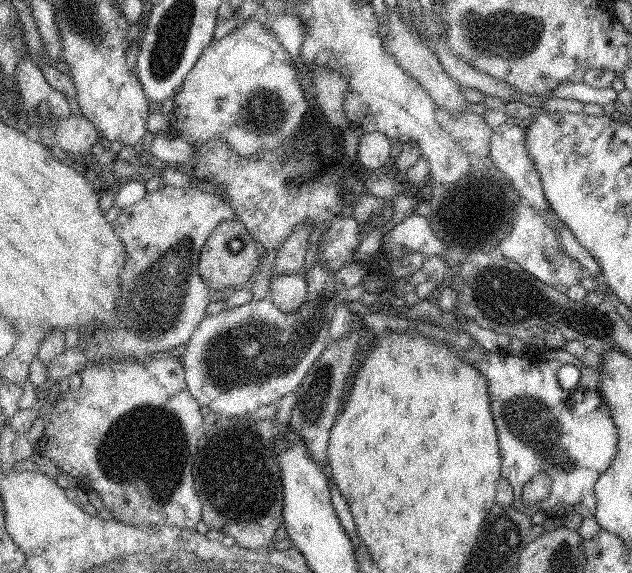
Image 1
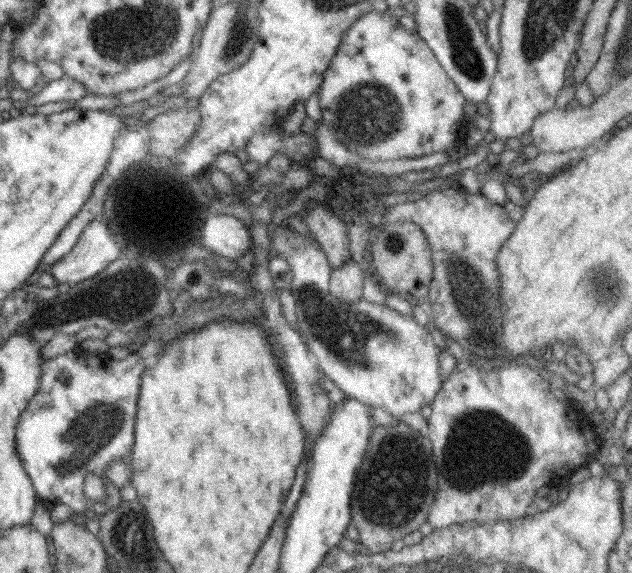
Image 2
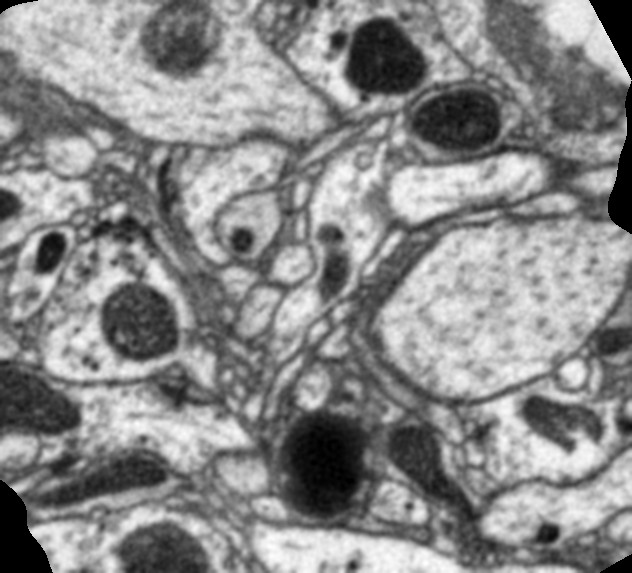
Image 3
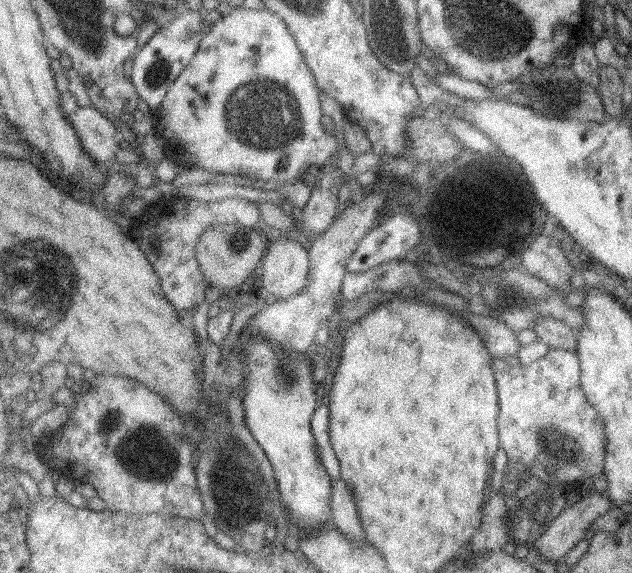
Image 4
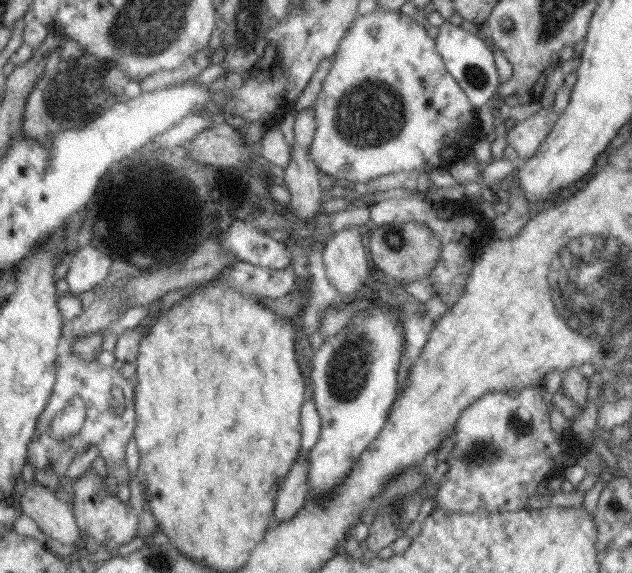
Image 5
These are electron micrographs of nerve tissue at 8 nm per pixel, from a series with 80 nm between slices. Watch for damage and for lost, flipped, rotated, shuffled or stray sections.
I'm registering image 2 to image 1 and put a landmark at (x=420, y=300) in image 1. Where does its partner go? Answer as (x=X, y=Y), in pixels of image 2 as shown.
(x=211, y=300)

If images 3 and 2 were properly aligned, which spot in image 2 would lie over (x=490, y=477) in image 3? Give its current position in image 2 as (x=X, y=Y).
(x=66, y=350)

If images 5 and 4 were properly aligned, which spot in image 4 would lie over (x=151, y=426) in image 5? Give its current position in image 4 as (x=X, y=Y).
(x=480, y=426)

